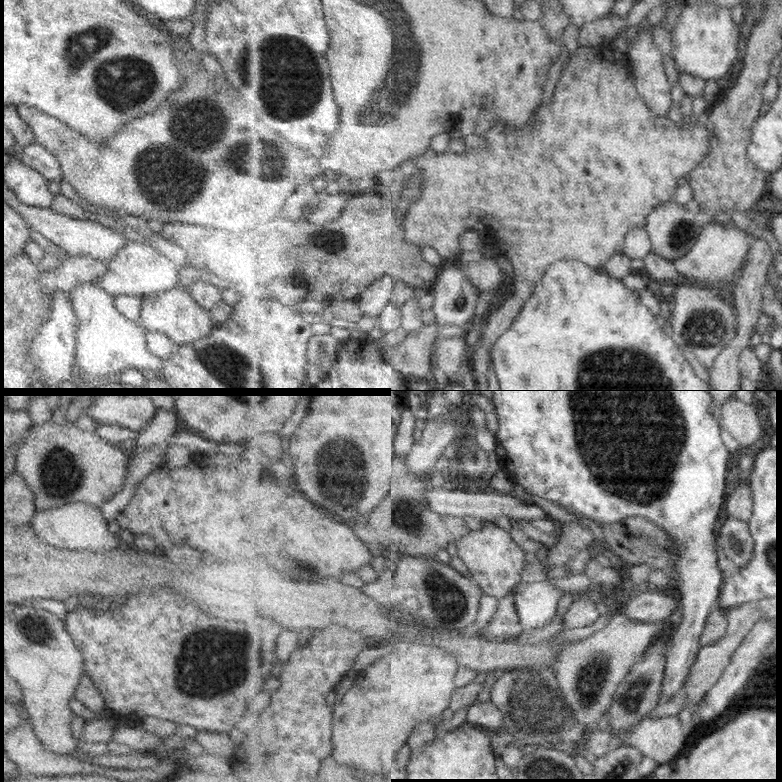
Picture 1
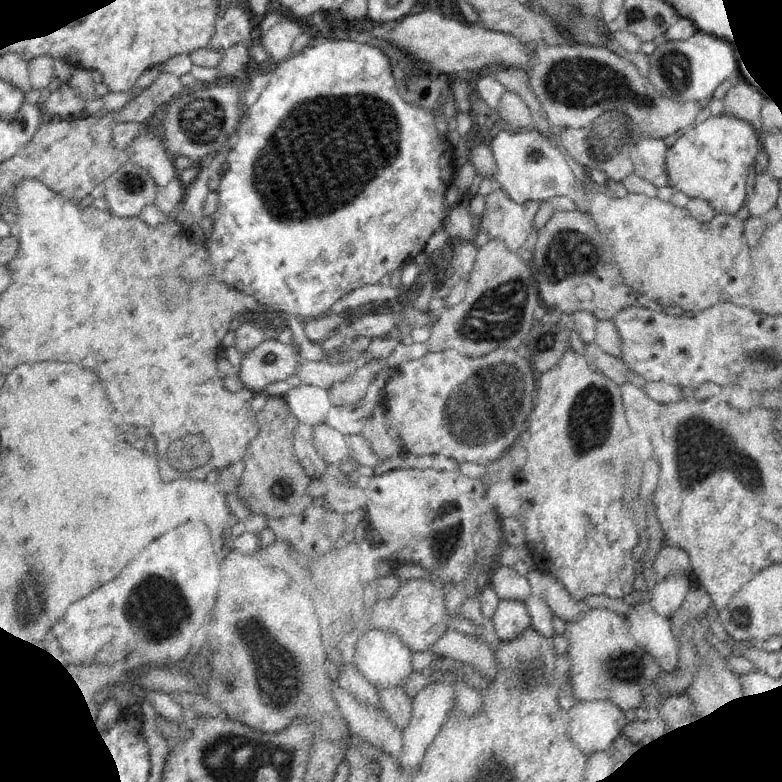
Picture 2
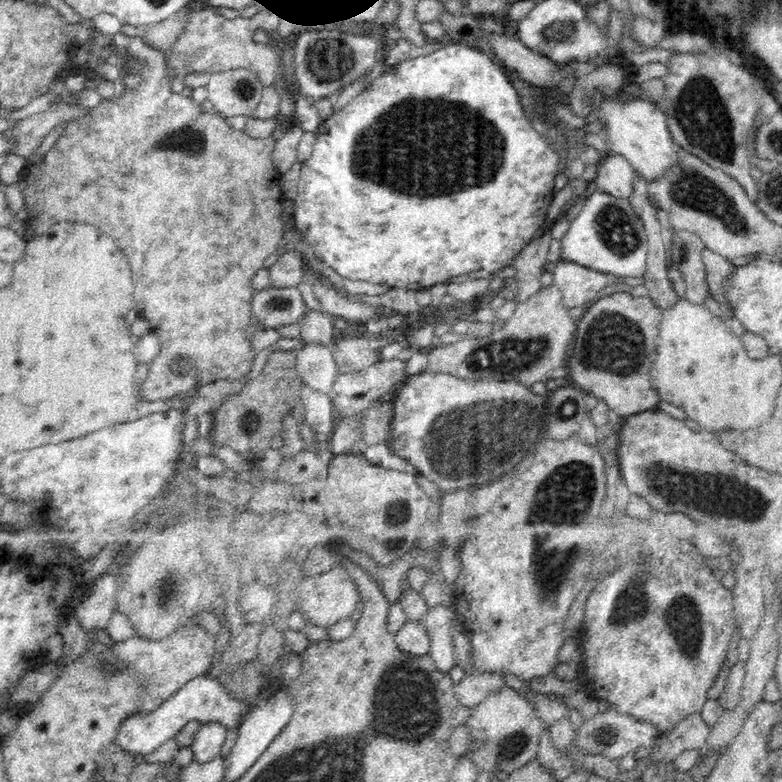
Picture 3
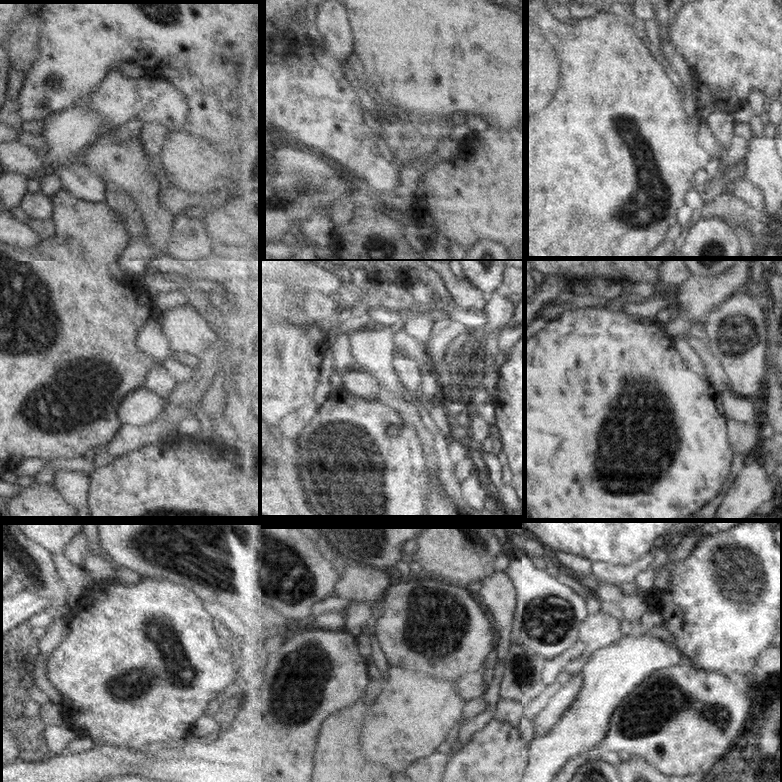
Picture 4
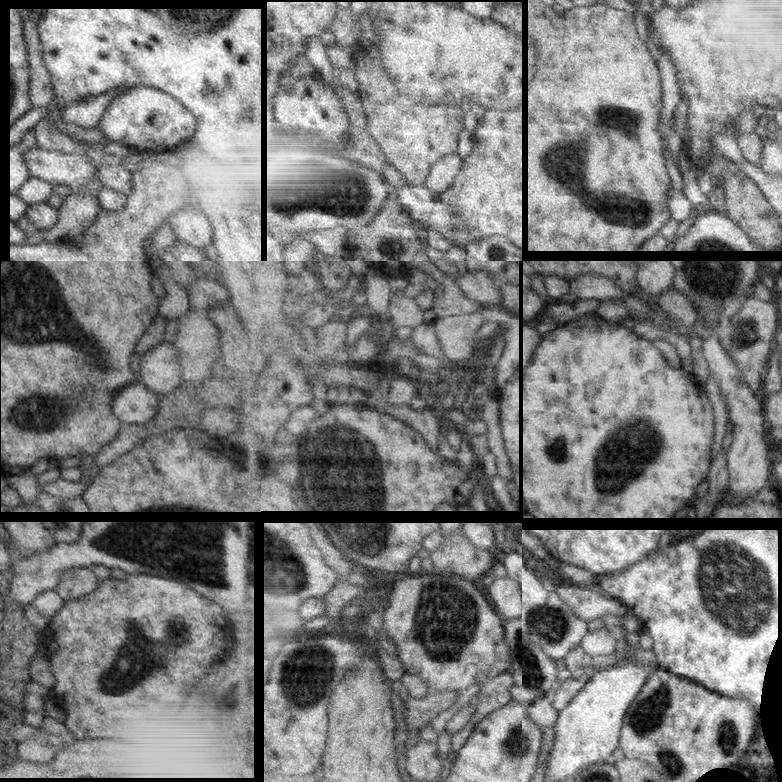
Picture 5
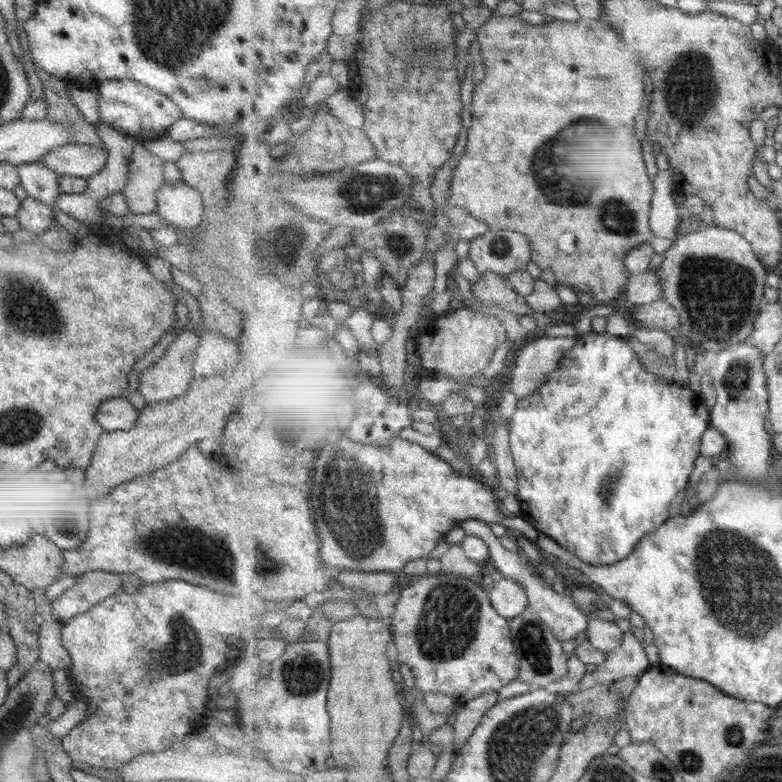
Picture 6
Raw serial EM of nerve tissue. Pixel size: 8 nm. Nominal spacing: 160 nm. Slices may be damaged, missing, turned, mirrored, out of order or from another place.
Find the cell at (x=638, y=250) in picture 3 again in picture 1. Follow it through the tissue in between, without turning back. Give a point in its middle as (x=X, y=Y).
(x=537, y=603)

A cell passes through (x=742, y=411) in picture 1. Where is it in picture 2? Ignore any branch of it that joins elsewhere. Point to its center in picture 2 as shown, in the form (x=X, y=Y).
(x=277, y=41)

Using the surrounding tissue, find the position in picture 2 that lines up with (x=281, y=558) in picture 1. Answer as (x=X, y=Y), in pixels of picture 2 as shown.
(x=586, y=428)

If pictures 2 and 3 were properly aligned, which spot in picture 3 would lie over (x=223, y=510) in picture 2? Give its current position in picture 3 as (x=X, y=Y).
(x=190, y=434)

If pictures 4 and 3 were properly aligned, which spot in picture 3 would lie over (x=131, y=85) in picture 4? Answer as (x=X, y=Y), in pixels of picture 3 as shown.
(x=86, y=652)

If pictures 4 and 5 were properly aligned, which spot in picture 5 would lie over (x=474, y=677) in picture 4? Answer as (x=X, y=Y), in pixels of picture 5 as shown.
(x=477, y=671)

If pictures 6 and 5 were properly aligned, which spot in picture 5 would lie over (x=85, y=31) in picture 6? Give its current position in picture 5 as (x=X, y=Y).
(x=94, y=40)

